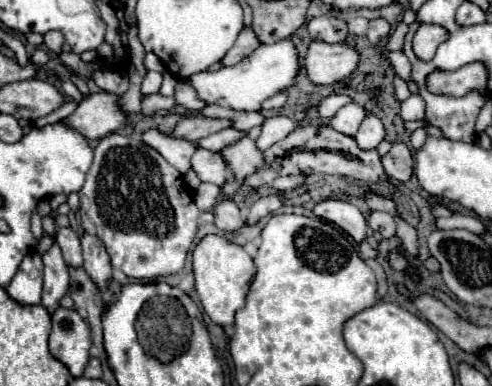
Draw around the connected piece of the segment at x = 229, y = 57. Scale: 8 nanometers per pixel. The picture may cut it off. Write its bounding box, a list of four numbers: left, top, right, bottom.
[221,27,261,65]

